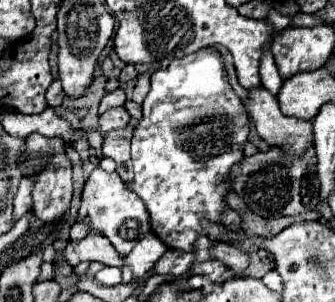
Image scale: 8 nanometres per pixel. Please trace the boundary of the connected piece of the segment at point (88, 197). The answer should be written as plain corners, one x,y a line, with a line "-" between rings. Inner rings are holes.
99,167
92,171
89,184
85,184
83,188
83,200
79,208
79,216
85,216
85,214
91,220
91,228
101,230
121,256
131,252
133,240
143,238
151,230
147,208
143,206
141,198
127,188
127,184
119,178
116,171
109,174

